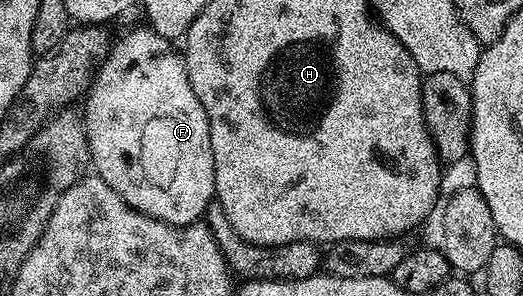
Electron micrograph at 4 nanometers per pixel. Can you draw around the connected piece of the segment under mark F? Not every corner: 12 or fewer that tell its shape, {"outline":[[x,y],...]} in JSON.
{"outline":[[126,33],[82,115],[134,210],[184,228],[216,195],[210,122],[173,41]]}

